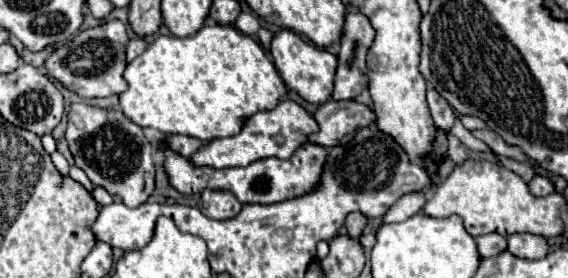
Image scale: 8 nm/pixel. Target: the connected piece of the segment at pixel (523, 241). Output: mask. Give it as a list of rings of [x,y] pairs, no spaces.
[[[512,234],[508,238],[508,252],[522,260],[540,260],[548,254],[548,242],[534,234]]]

